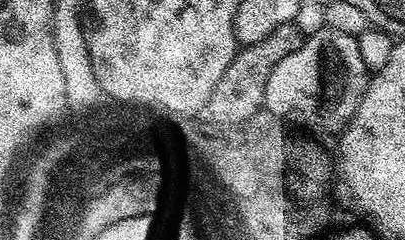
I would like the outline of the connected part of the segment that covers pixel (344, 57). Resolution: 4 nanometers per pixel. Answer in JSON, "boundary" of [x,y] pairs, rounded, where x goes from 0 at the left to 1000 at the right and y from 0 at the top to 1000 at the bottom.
{"boundary":[[[790,117],[770,158],[765,146],[751,167],[743,200],[723,217],[723,233],[704,233],[704,250],[694,250],[684,283],[674,283],[674,317],[664,317],[664,350],[654,367],[654,458],[662,479],[699,496],[701,513],[731,508],[733,521],[751,525],[738,529],[751,546],[790,542],[798,558],[835,563],[857,538],[867,488],[881,467],[896,388],[906,379],[909,338],[911,300],[881,204],[879,146]]]}

